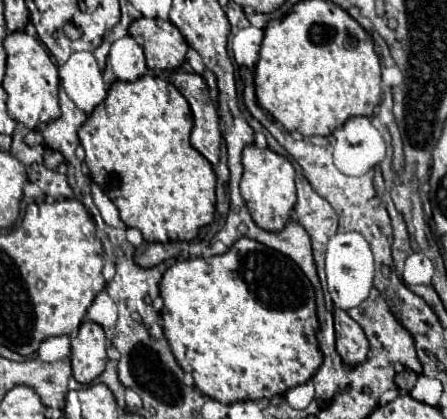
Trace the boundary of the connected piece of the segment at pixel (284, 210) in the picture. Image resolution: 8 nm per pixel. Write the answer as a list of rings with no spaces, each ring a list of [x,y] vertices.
[[[246,146],[242,154],[243,174],[240,180],[240,192],[246,200],[246,206],[258,228],[268,232],[280,232],[292,218],[292,208],[296,204],[296,172],[294,166],[280,154],[274,154],[268,148]]]

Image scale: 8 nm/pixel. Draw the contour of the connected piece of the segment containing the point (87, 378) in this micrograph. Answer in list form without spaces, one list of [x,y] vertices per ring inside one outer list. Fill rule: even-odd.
[[[84,320],[78,334],[72,338],[72,374],[80,384],[90,384],[98,378],[108,362],[106,336],[100,324]]]

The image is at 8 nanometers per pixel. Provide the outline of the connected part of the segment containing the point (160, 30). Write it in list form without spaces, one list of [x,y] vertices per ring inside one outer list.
[[[138,18],[128,32],[142,46],[148,68],[176,70],[186,60],[186,38],[170,20]]]

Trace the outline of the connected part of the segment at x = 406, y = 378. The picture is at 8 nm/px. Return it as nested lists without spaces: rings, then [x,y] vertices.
[[[402,370],[400,374],[396,374],[396,386],[398,386],[400,390],[404,390],[404,392],[410,392],[410,390],[414,388],[414,384],[416,384],[416,378],[418,378],[416,372],[412,372],[412,370]]]

